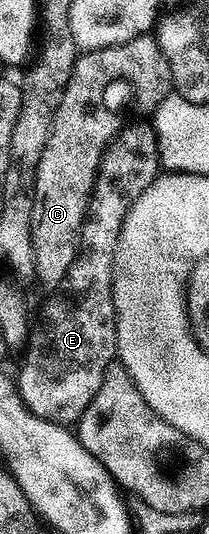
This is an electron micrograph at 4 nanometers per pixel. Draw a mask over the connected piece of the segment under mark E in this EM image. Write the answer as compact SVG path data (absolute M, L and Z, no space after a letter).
M150 123L124 127L115 141L107 147L103 161L99 163L99 173L95 179L95 189L91 195L89 218L83 221L79 235L79 253L69 266L69 274L50 293L39 312L39 321L34 321L22 353L23 365L17 375L17 389L23 406L30 412L43 418L45 422L74 425L93 402L93 394L101 390L101 378L105 370L117 360L117 330L115 329L115 299L113 282L115 281L115 254L119 250L119 235L125 218L137 198L149 190L156 176L160 175L159 151L155 146L155 130Z

